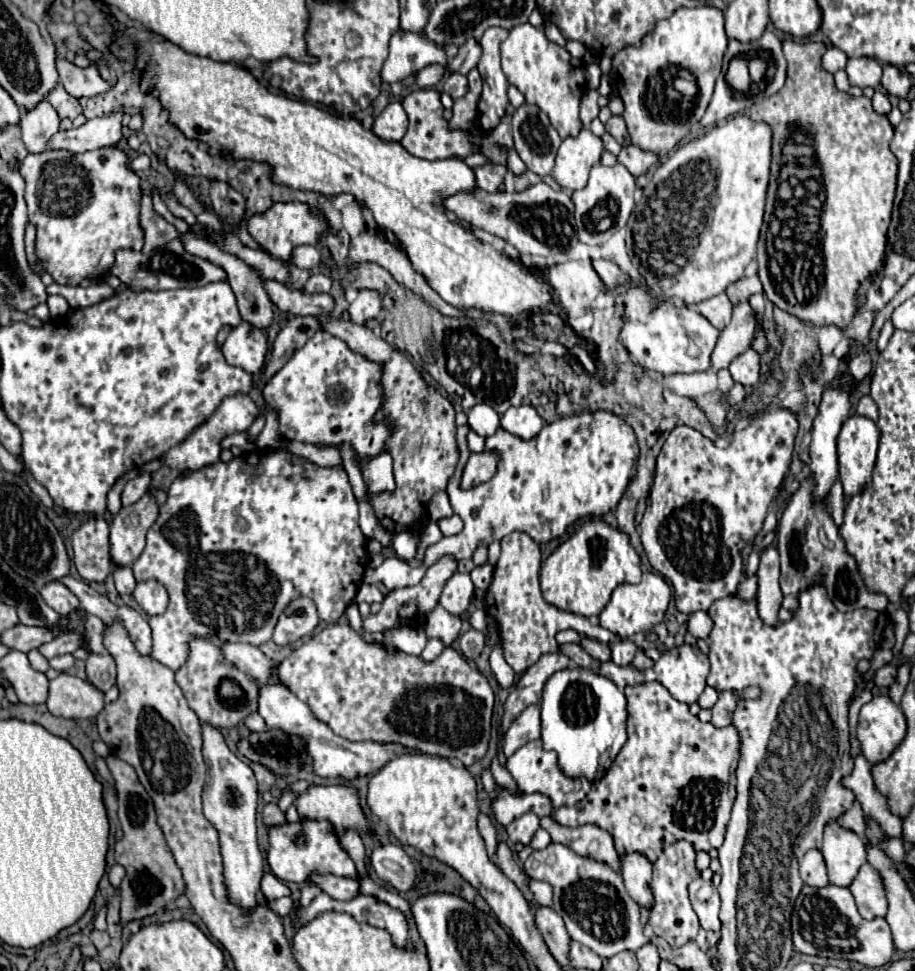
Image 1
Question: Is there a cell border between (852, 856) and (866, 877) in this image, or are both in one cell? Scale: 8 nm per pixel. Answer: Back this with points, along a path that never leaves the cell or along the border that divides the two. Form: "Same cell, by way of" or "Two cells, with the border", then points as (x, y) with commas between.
Two cells, with the border (849, 887), (851, 885), (851, 882), (855, 879), (857, 872), (859, 872), (859, 868), (862, 868), (862, 865), (867, 863)

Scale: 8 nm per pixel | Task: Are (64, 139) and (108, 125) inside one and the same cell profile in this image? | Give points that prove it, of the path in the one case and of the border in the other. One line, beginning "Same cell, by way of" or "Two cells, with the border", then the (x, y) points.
Same cell, by way of (75, 144)

